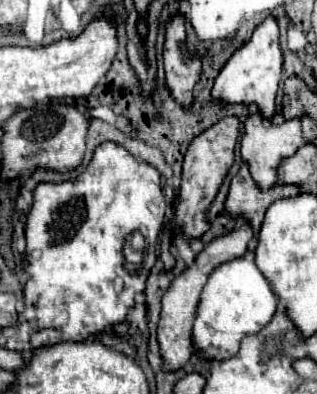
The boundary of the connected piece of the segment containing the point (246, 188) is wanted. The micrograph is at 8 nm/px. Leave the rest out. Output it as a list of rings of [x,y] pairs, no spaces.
[[[242,164],[240,172],[230,182],[230,192],[226,196],[226,212],[232,218],[242,216],[252,226],[254,240],[256,240],[266,208],[280,198],[298,196],[298,194],[300,194],[298,186],[272,186],[266,192],[258,190],[256,182],[250,178],[248,166]]]

